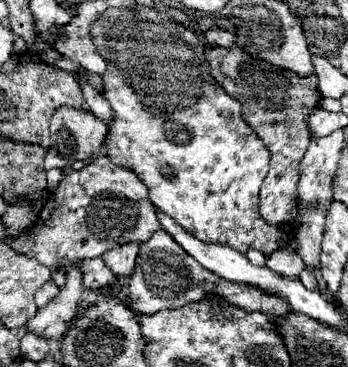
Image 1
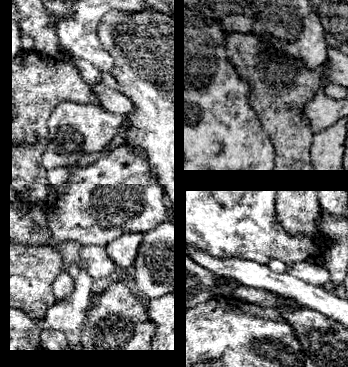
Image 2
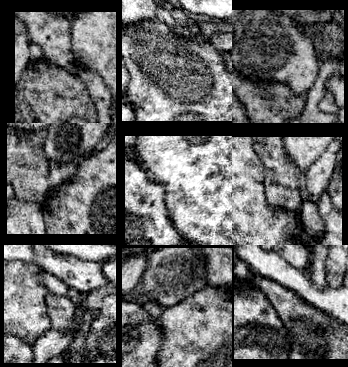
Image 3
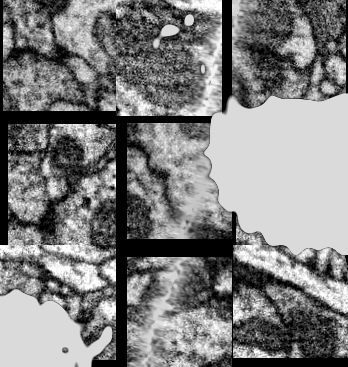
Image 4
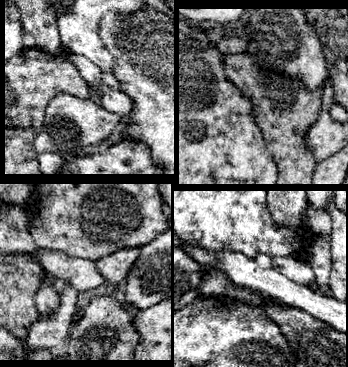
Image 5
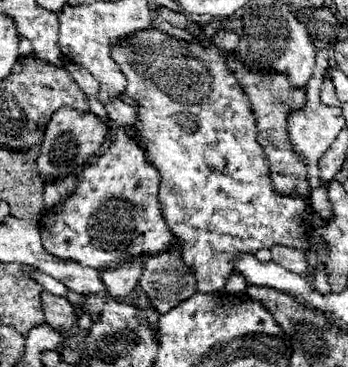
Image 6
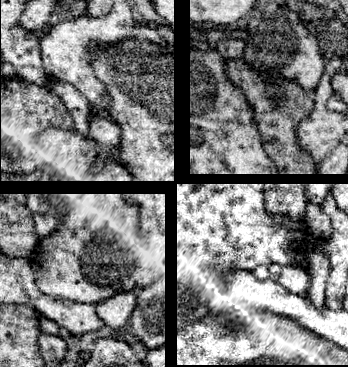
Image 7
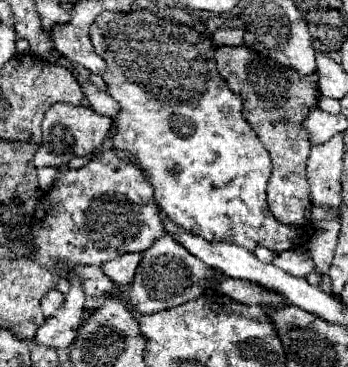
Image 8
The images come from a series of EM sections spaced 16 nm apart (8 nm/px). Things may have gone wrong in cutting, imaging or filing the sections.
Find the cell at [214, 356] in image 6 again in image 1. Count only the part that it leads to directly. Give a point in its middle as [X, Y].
[213, 345]

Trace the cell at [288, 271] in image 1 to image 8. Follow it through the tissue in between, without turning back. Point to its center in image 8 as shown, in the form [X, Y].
[297, 263]

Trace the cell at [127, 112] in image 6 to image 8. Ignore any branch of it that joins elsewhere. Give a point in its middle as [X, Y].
[102, 103]

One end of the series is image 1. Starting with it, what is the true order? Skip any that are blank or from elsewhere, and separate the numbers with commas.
1, 8, 2, 5, 4, 7, 3, 6

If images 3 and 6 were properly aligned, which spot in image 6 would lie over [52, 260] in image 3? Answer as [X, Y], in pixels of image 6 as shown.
[50, 264]

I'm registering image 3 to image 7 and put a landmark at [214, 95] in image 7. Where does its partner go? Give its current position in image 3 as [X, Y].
[212, 84]

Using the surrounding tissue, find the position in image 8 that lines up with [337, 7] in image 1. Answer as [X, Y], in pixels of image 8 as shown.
[340, 0]

